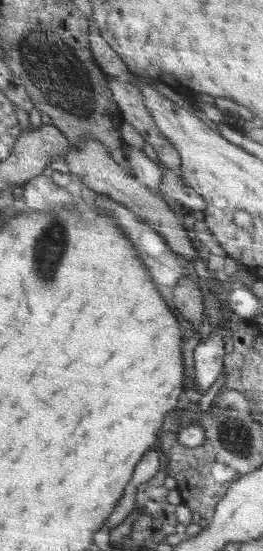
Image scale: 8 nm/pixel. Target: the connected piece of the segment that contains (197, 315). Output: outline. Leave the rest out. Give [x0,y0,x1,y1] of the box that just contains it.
[171,277,204,330]

